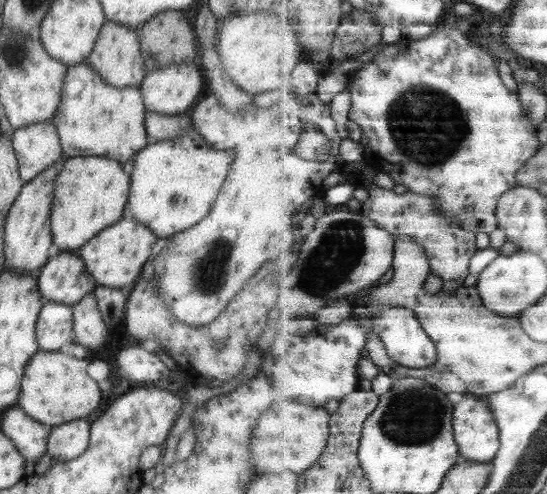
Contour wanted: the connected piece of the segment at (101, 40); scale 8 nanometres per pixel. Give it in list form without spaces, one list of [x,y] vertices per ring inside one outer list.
[[[107,20],[100,29],[100,34],[87,62],[109,85],[120,88],[138,87],[147,73],[140,49],[138,30],[129,29],[129,26]]]

